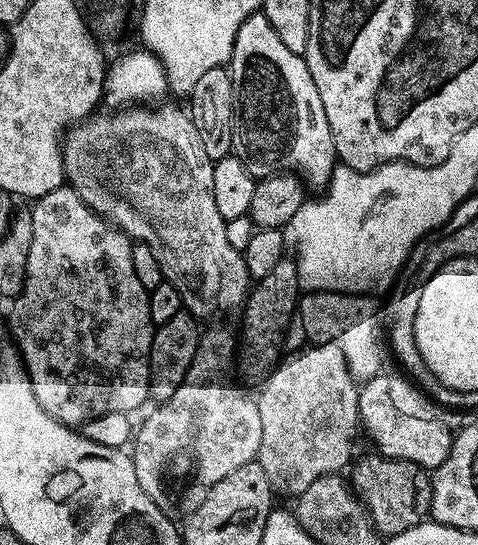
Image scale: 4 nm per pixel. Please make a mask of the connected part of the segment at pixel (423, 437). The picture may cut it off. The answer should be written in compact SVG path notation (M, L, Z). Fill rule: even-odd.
M386 375L374 376L372 380L362 381L359 389L359 423L362 431L371 435L378 451L391 460L408 460L424 470L434 470L449 458L452 429L447 429L439 420L426 420L411 412L402 412L391 394L391 384Z

